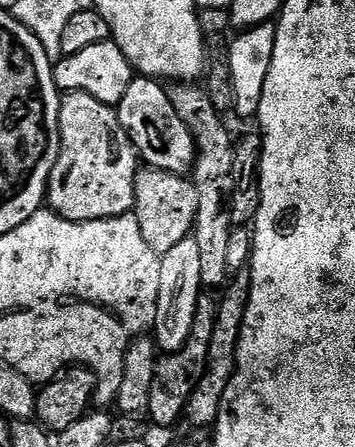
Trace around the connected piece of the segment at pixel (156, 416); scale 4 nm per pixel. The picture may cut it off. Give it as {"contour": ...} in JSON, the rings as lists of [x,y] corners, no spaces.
{"contour":[[[203,294],[195,310],[195,326],[191,326],[191,338],[178,352],[168,353],[157,362],[157,383],[151,390],[151,402],[147,413],[148,419],[161,428],[169,428],[176,420],[180,421],[185,415],[185,403],[199,386],[207,366],[207,349],[211,346],[211,330],[215,330],[217,317],[217,300],[212,295]]]}

